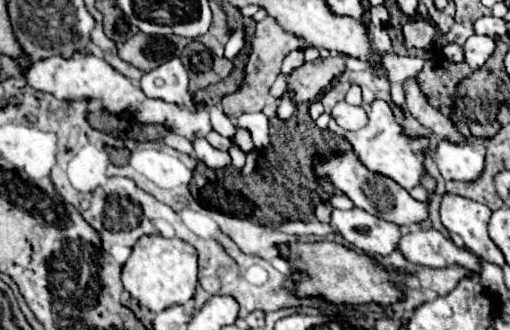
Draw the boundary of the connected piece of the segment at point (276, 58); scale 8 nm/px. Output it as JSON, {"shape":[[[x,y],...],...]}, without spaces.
{"shape":[[[264,18],[262,22],[256,24],[256,30],[254,30],[254,36],[252,36],[252,50],[250,50],[250,64],[254,68],[246,68],[244,72],[244,80],[238,88],[238,92],[232,92],[230,96],[224,96],[220,106],[224,110],[224,114],[228,118],[236,118],[240,114],[246,114],[246,112],[262,112],[262,108],[268,104],[270,100],[270,86],[274,84],[274,80],[278,78],[280,74],[280,66],[282,66],[282,60],[284,56],[290,52],[290,50],[296,50],[296,48],[306,48],[308,44],[298,40],[296,36],[284,32],[274,18]]]}

